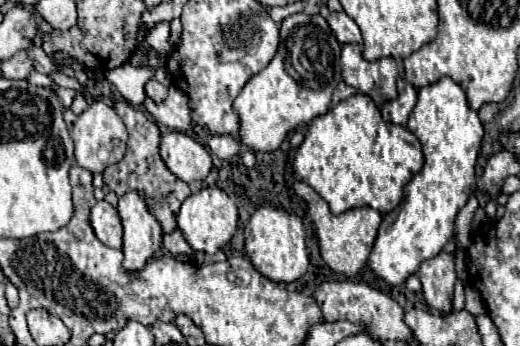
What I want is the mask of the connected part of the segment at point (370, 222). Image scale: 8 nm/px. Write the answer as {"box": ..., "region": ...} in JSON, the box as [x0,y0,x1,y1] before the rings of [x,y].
{"box":[293,181,381,277],"region":[[[295,181],[293,189],[295,189],[295,193],[299,193],[305,199],[305,203],[309,207],[309,215],[315,223],[315,233],[319,239],[321,257],[329,265],[329,269],[335,273],[349,275],[349,277],[361,273],[369,263],[369,255],[373,251],[373,243],[375,243],[377,229],[381,223],[381,213],[371,207],[361,207],[361,209],[349,209],[341,215],[333,215],[329,211],[329,205],[307,183]]]}

